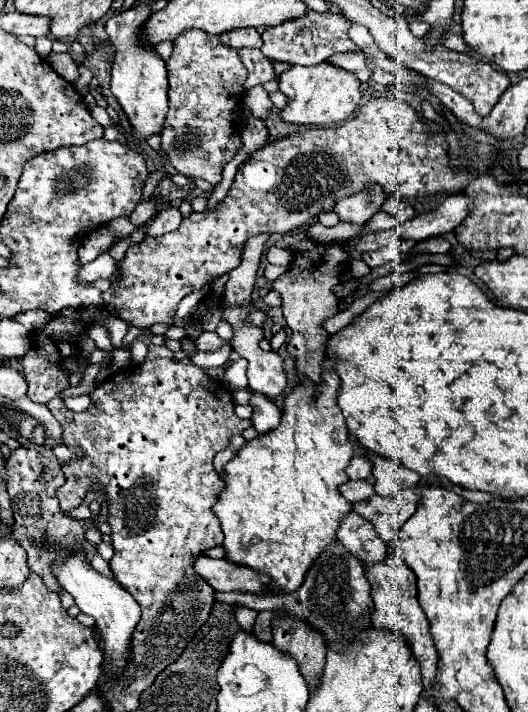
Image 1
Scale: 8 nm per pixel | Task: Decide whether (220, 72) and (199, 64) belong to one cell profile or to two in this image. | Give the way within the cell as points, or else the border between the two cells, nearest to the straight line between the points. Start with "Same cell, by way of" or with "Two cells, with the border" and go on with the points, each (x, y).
Same cell, by way of (211, 64)

